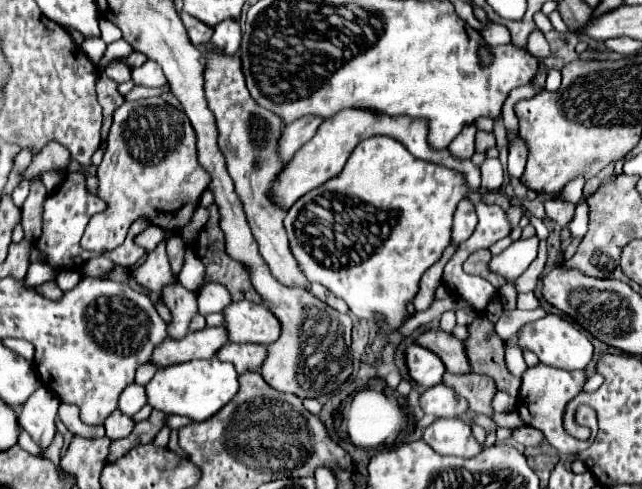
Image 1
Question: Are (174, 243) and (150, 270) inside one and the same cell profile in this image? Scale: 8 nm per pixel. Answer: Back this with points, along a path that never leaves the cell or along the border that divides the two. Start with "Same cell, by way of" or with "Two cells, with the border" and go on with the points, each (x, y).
Two cells, with the border (167, 239), (166, 254), (168, 255), (172, 272), (175, 274), (175, 277), (177, 277)

